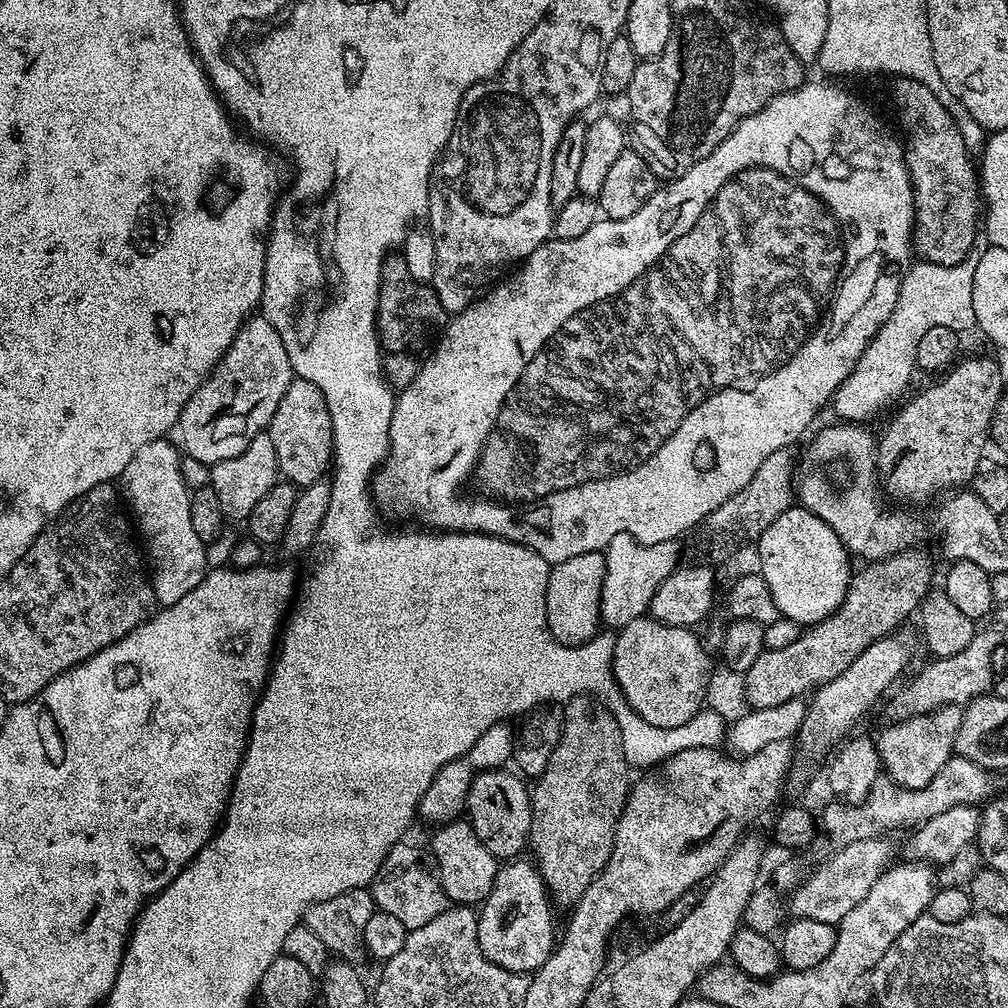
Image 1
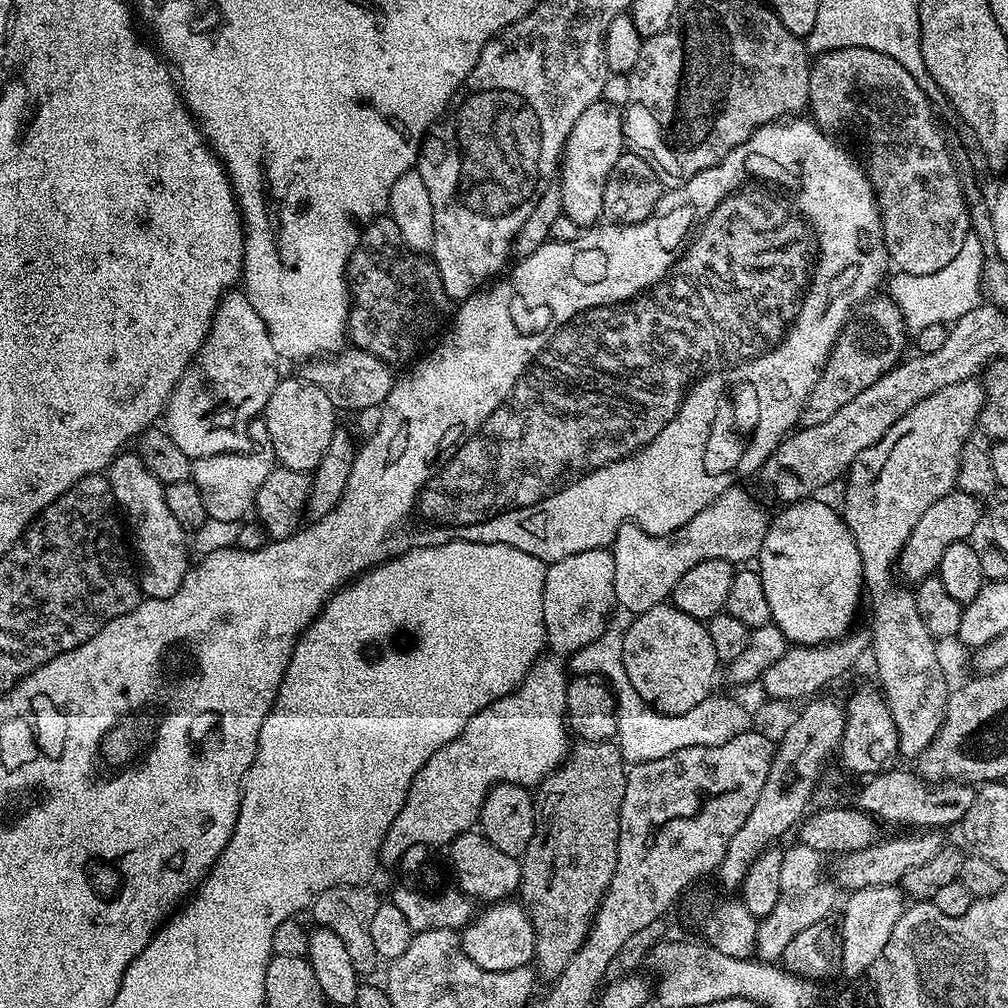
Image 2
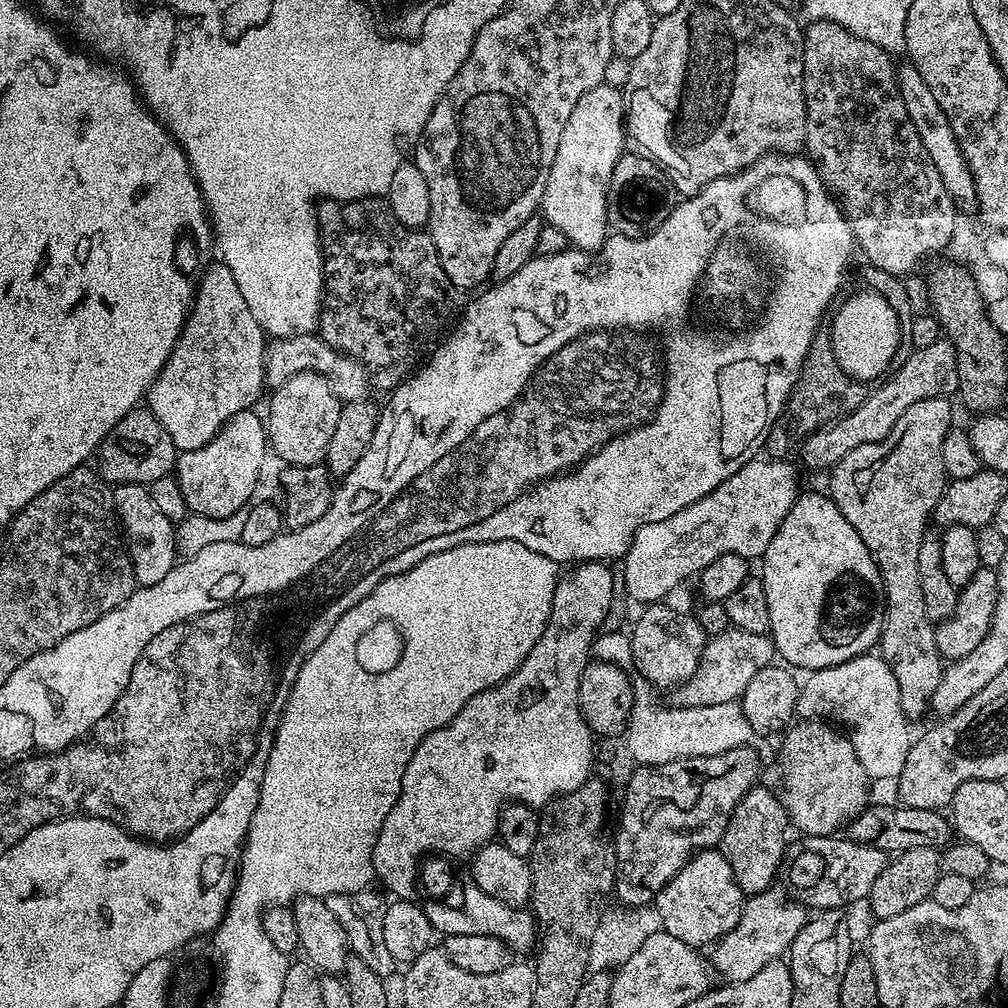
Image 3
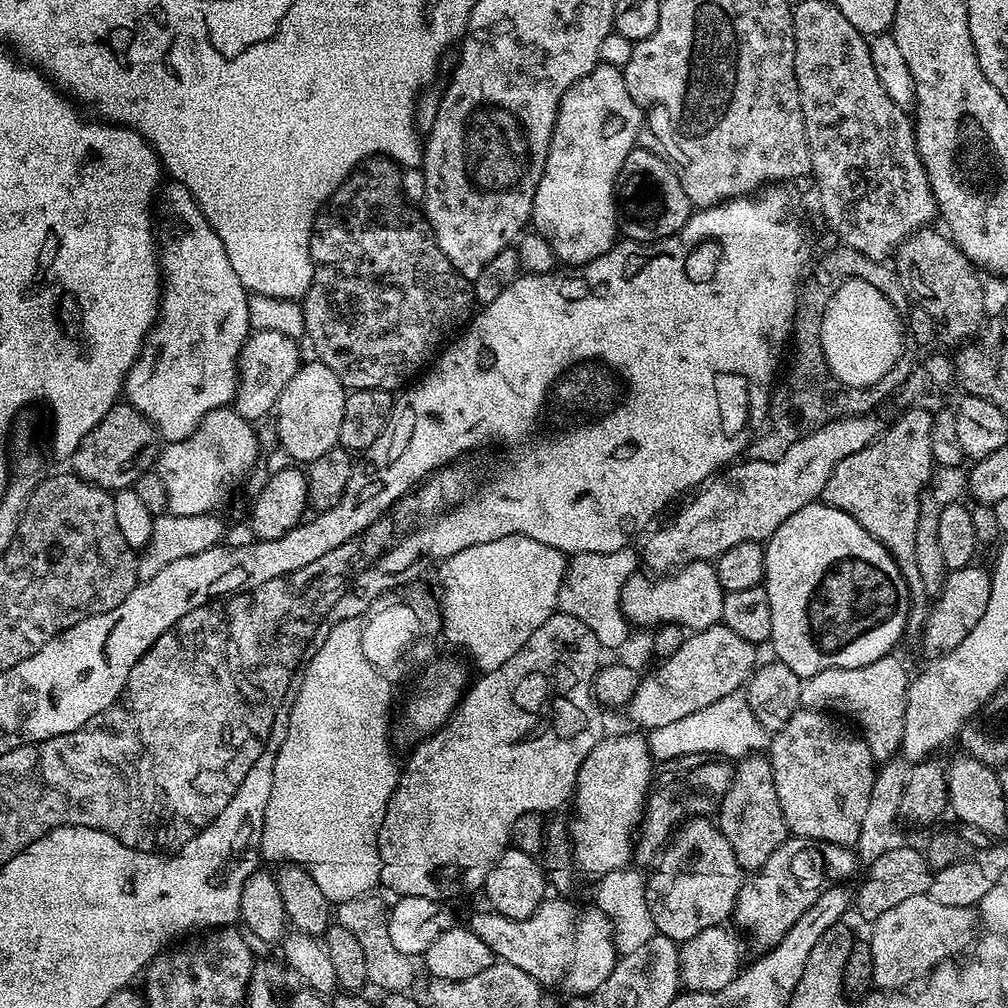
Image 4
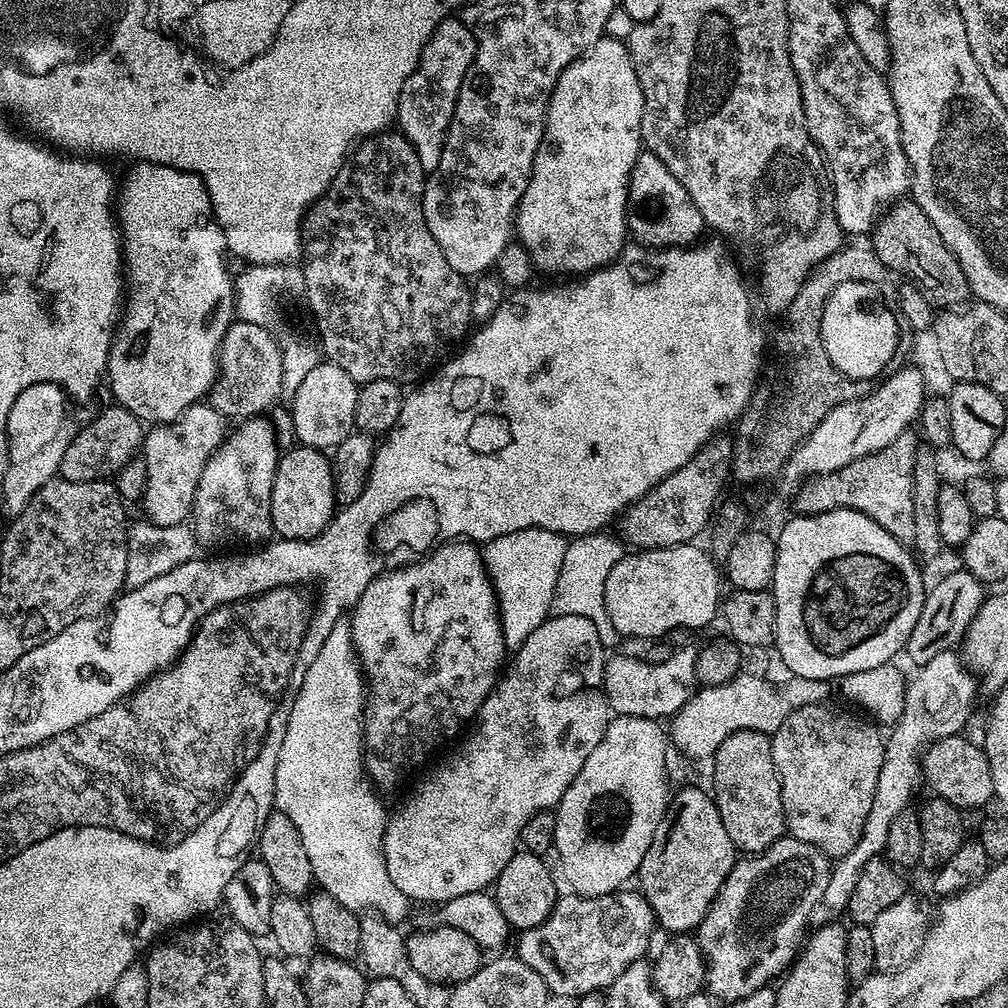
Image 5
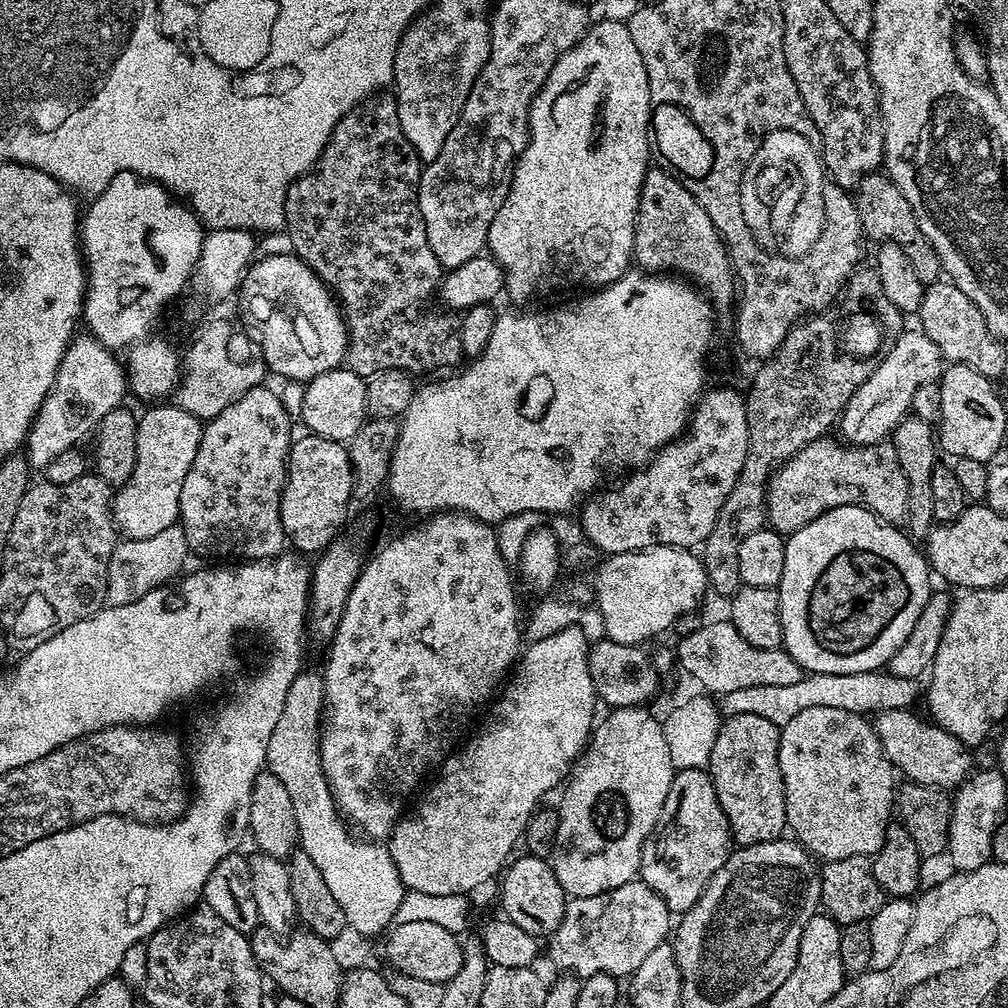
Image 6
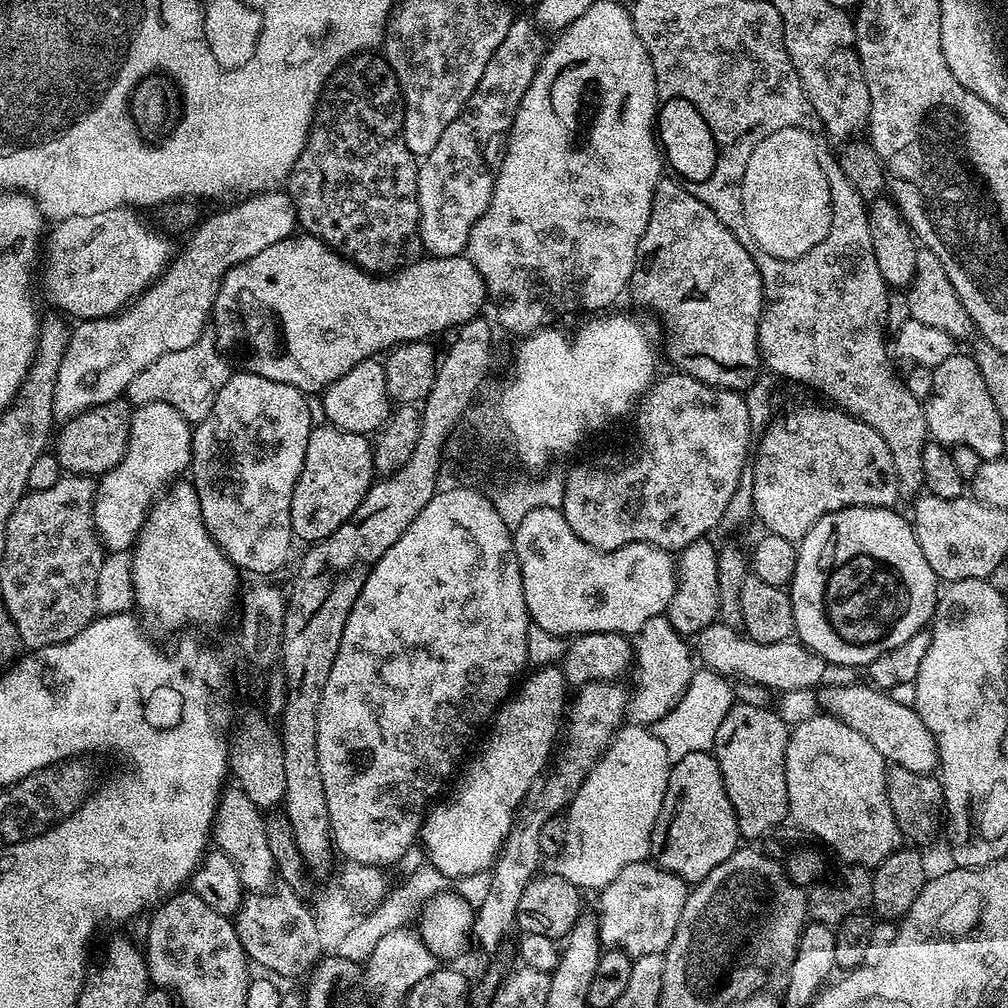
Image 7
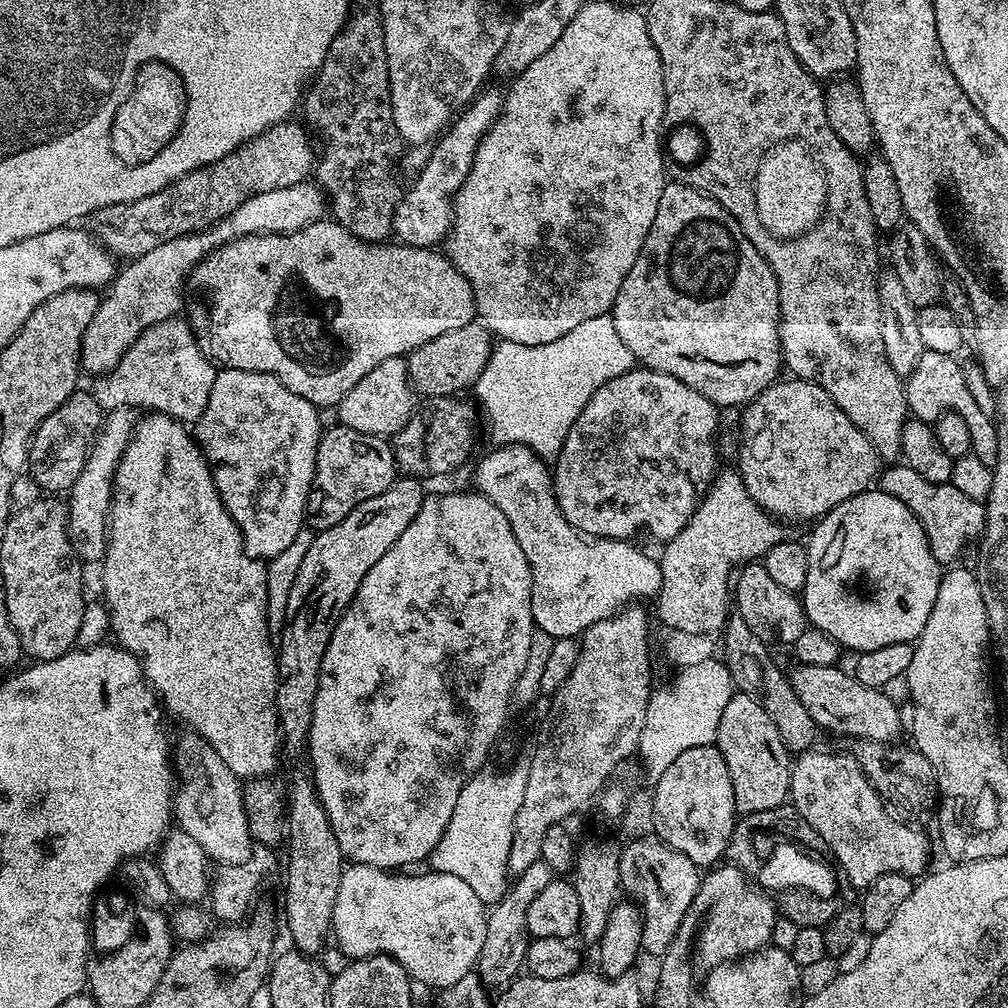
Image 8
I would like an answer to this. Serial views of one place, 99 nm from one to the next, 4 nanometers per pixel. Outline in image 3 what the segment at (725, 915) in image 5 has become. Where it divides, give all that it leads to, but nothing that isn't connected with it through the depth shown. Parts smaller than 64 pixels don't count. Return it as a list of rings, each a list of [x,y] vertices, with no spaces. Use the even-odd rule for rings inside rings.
[[[840,834],[804,836],[793,848],[791,845],[790,855],[786,860],[787,887],[794,893],[795,899],[809,909],[844,910],[847,909],[847,904],[867,898],[878,874],[882,874],[888,862],[889,857],[881,849],[876,849],[874,845],[859,844]]]

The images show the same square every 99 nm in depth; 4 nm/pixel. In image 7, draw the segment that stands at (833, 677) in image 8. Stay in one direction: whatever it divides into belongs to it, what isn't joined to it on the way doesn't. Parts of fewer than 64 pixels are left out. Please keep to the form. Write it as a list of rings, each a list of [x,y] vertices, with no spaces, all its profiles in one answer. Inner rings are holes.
[[[867,682],[861,684],[840,684],[837,688],[821,687],[818,692],[818,704],[827,715],[846,722],[853,730],[858,730],[878,754],[889,765],[932,774],[937,771],[938,761],[935,738],[933,738],[922,718],[911,703],[903,704],[895,700],[895,695],[872,687]]]

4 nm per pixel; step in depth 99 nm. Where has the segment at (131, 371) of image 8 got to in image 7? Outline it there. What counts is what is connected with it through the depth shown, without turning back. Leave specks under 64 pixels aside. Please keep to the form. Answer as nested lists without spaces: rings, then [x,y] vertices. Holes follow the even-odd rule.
[[[205,330],[200,340],[194,346],[186,346],[186,350],[178,350],[170,354],[162,354],[146,370],[135,376],[128,386],[127,399],[133,405],[139,406],[150,402],[166,402],[182,414],[182,418],[189,422],[199,422],[212,412],[214,398],[218,398],[218,390],[228,380],[230,367],[220,357],[221,349],[211,331]]]

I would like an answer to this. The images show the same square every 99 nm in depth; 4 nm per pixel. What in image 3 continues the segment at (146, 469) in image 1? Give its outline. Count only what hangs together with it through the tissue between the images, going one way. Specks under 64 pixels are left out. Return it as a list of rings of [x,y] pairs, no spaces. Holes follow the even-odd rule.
[[[118,484],[115,485],[112,494],[112,503],[116,506],[119,527],[126,541],[128,556],[132,560],[132,575],[136,577],[139,587],[154,586],[156,582],[162,582],[166,574],[178,563],[178,551],[176,545],[177,525],[154,503],[154,498],[150,498],[147,487],[142,484]]]

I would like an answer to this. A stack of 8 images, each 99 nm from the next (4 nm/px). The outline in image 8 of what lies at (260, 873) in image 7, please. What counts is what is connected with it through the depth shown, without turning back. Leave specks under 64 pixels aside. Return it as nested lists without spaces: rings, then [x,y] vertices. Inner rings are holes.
[[[187,735],[174,748],[174,772],[178,777],[178,787],[174,792],[175,823],[179,831],[202,846],[209,861],[222,866],[246,862],[252,857],[254,841],[244,809],[242,781],[230,766],[226,766],[226,762],[222,762],[214,746],[198,735]]]

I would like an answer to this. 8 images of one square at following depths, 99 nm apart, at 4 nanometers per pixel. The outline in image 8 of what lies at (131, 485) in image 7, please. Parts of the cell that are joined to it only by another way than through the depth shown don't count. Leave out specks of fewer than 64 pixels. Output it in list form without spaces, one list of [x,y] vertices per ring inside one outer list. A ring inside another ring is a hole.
[[[113,408],[107,413],[102,431],[86,458],[86,466],[82,468],[82,474],[78,474],[78,482],[74,482],[66,500],[68,536],[77,549],[92,548],[96,558],[103,557],[104,551],[108,549],[112,481],[116,479],[116,467],[120,461],[120,455],[126,450],[128,439],[132,436],[133,427],[134,416],[129,409]]]

